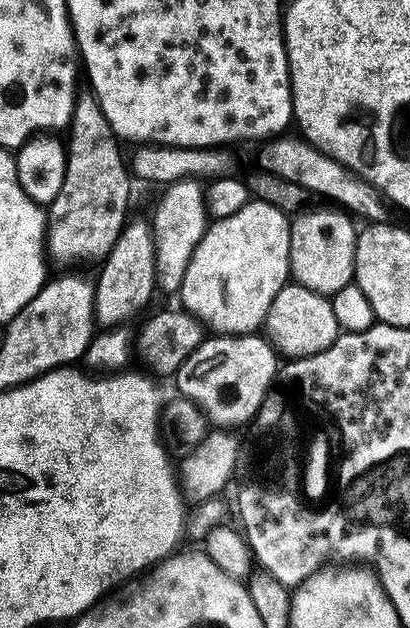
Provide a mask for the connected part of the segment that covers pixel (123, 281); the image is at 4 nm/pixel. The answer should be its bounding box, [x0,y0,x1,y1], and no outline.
[94,222,156,326]

